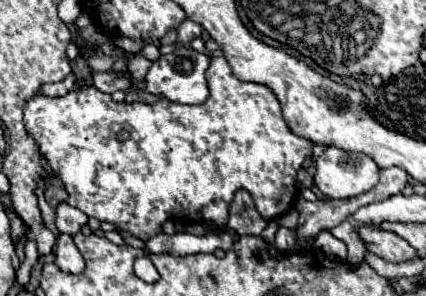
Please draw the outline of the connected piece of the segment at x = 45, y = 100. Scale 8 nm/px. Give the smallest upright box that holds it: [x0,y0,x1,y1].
[24,56,312,240]

